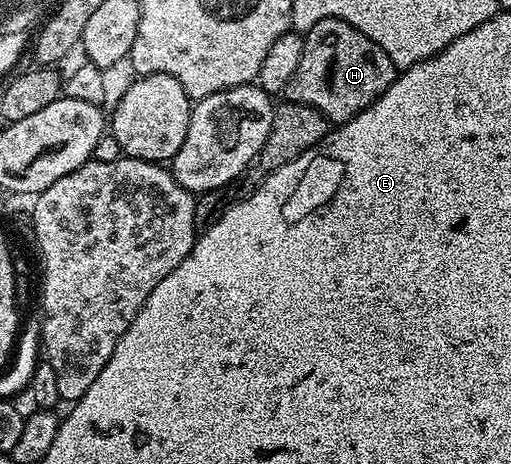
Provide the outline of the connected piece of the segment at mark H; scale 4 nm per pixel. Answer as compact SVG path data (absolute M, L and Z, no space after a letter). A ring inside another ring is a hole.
M337 17L319 19L315 27L304 34L303 56L299 58L299 67L291 75L284 96L300 105L309 105L317 109L330 123L344 123L363 111L397 78L395 63L367 35L363 35L346 21Z

